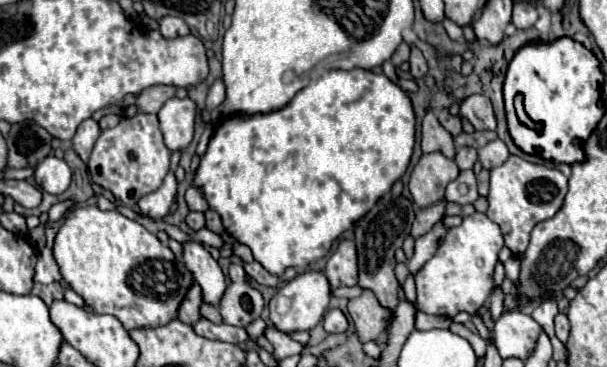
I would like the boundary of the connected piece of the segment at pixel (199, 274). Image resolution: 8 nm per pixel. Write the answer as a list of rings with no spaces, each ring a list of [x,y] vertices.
[[[198,241],[182,243],[182,259],[184,259],[186,267],[192,271],[196,283],[202,287],[204,303],[218,307],[220,297],[226,289],[226,277],[220,269],[218,261]]]

